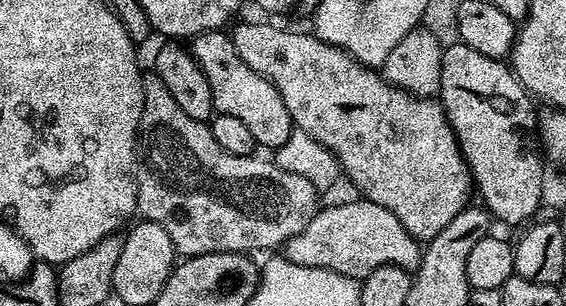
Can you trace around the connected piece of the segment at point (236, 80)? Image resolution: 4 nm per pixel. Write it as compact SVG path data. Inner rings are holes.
M221 30L201 32L192 37L191 51L211 86L213 107L217 112L240 118L262 149L275 150L287 142L287 138L295 131L295 125L291 114L287 114L287 106L283 106L279 90L275 90L271 81L251 70L251 66L239 58L239 50L235 50L232 35Z

